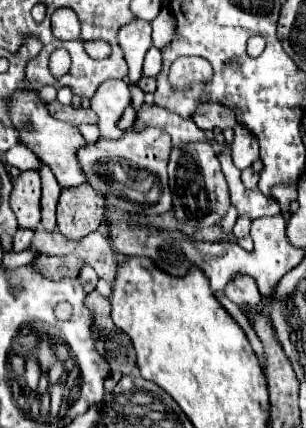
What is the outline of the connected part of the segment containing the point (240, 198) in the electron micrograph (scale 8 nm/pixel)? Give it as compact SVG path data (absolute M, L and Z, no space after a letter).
M230 147L218 157L222 165L222 173L228 181L230 189L230 201L236 205L238 213L248 213L252 219L268 217L268 215L280 215L280 205L272 197L264 197L260 189L246 189L240 181L240 171L234 167L230 157Z

